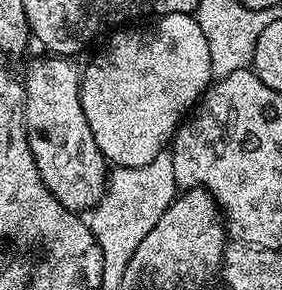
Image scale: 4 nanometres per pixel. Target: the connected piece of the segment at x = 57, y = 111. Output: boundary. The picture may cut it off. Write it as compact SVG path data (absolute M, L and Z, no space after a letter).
M42 55L36 61L27 65L27 77L22 78L27 92L25 103L25 119L27 139L33 159L39 168L41 179L45 187L67 209L72 211L94 210L103 194L107 192L107 178L109 176L109 162L103 152L97 147L93 139L93 131L85 119L83 104L79 98L79 82L81 80L80 66L75 66L74 60L58 55Z

